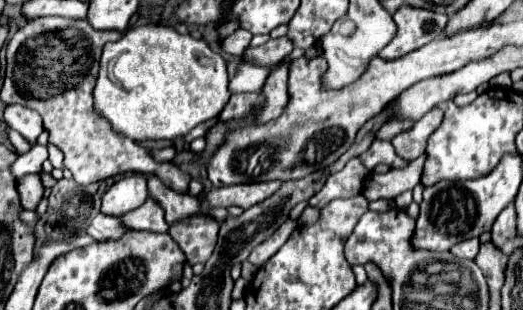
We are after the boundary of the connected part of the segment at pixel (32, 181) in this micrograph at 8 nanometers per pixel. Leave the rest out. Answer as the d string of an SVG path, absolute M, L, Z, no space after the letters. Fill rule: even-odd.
M32 173L18 179L18 191L22 197L24 209L36 209L38 201L44 197L44 185L42 185L40 173Z

